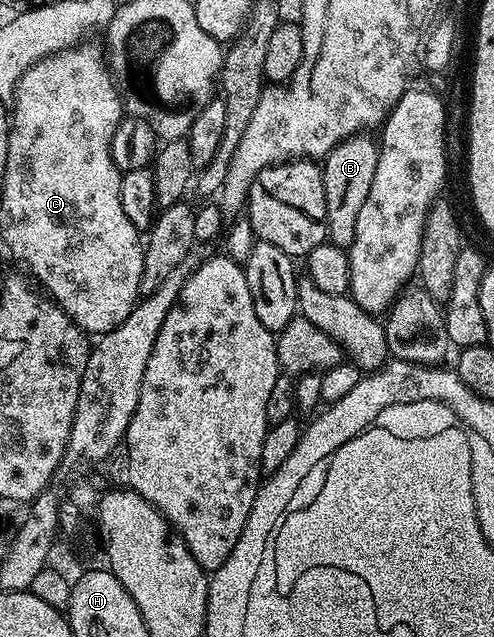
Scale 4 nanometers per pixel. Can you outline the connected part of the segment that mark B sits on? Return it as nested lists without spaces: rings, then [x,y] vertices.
[[[369,134],[348,136],[339,146],[335,146],[323,158],[320,165],[323,178],[323,194],[327,198],[328,243],[348,249],[355,238],[355,221],[359,218],[359,209],[367,194],[371,194],[371,181],[375,178],[375,166],[379,162],[378,141]]]

